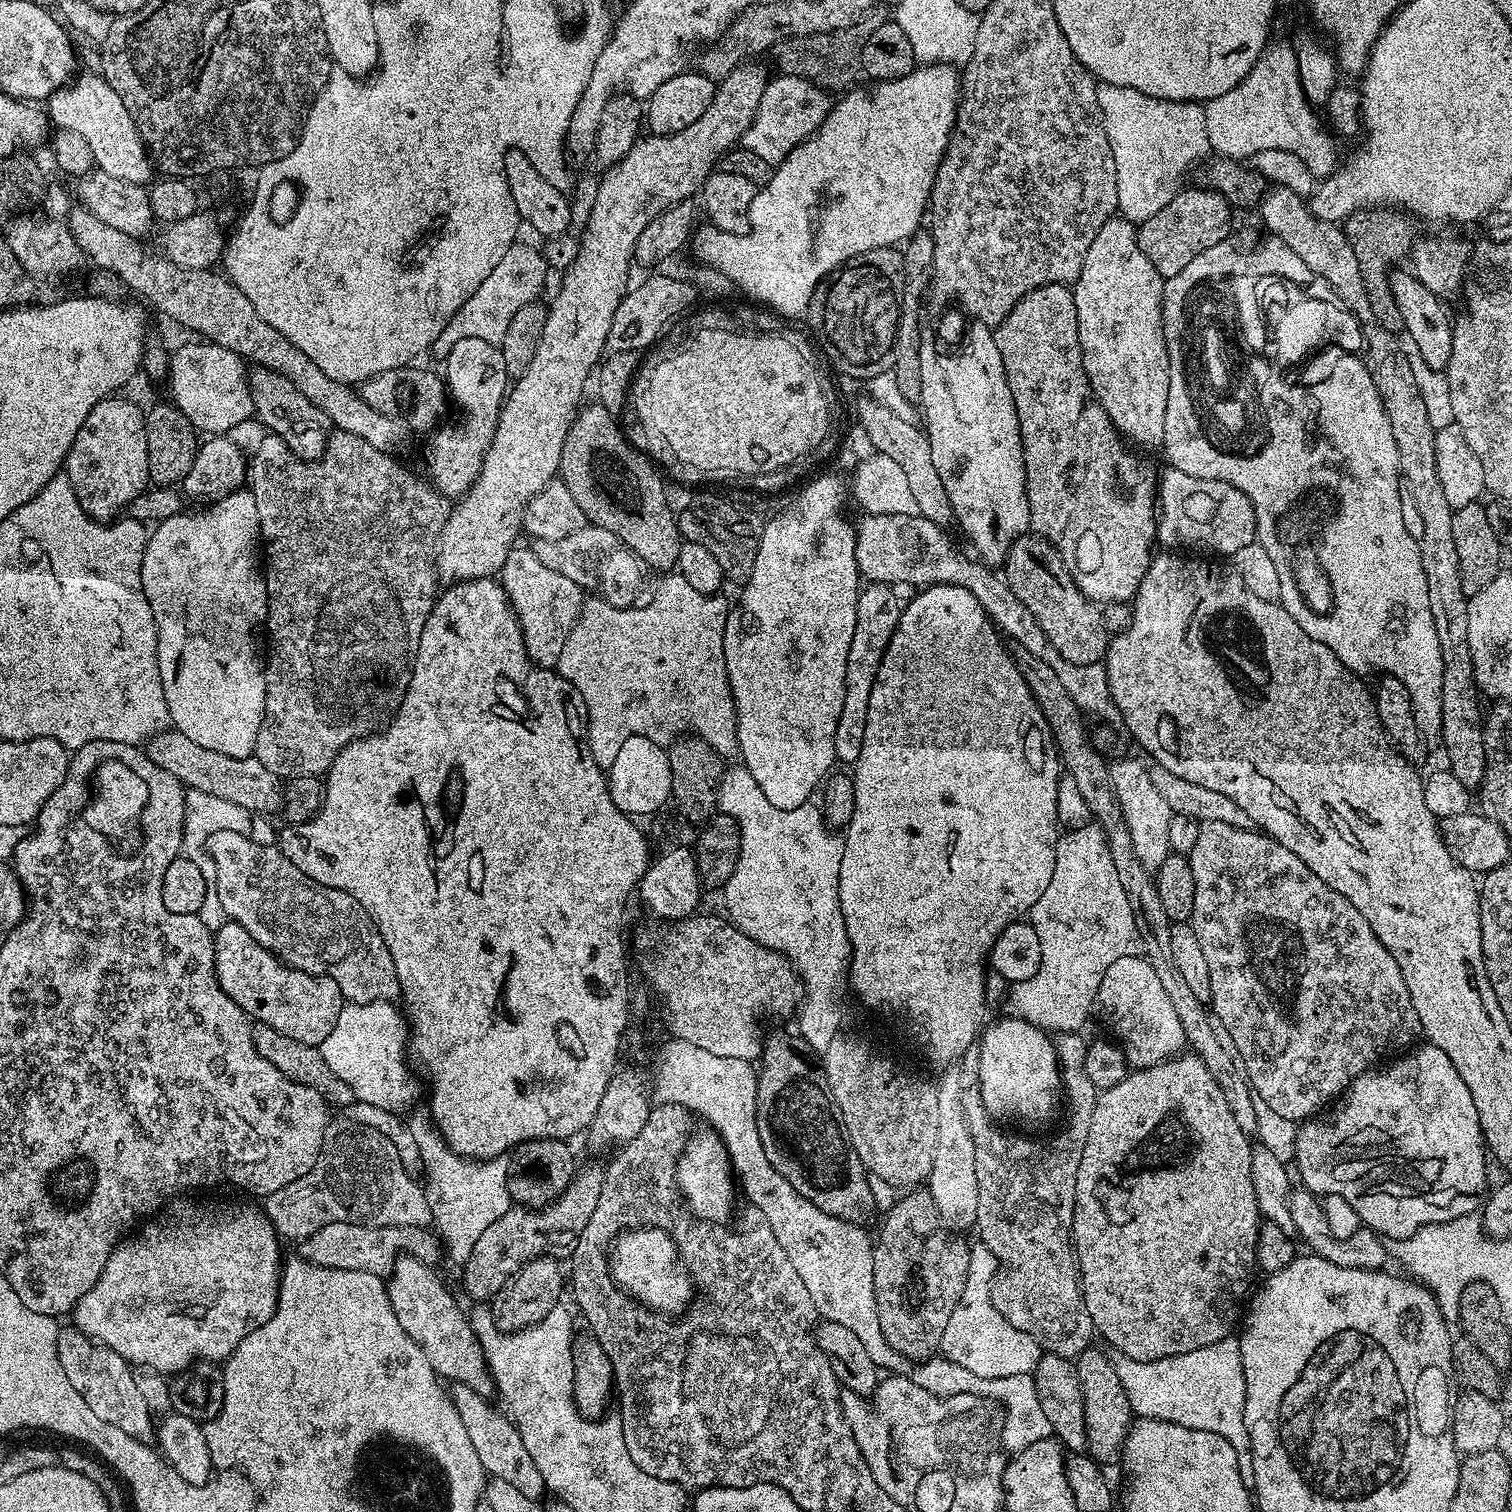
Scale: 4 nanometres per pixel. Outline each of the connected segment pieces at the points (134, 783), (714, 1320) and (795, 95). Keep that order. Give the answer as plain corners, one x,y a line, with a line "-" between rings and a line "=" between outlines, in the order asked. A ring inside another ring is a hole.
104,756
104,760
96,760
92,764
92,772
84,776
84,806
80,811
81,825
89,832
102,834
109,842
117,842
127,832
136,832
140,819
148,811
148,803
152,803
152,784
132,768
132,764
124,764
120,756
=
649,1111
646,1118
646,1126
642,1126
641,1132
638,1133
638,1138
634,1138
628,1144
623,1145
615,1153
616,1156
604,1168
604,1181
602,1182
602,1194
598,1194
598,1206
594,1206
594,1214
590,1214
590,1222
586,1222
586,1230
582,1230
582,1238
578,1238
578,1246
572,1251
570,1263
572,1263
572,1280
570,1276
570,1290
572,1286
572,1296
576,1299
576,1304
580,1307
580,1312
584,1315
584,1320
589,1324
591,1335
595,1336
596,1341
602,1346
602,1350
610,1358
610,1366
612,1367
612,1379
614,1381
614,1392
620,1396
620,1413
618,1419
622,1426
622,1438
626,1442
626,1450
630,1454
630,1458
634,1462
634,1466
638,1466
638,1470
642,1470
646,1474
650,1474
654,1478
664,1479
666,1482
676,1483
679,1488
685,1490
699,1490
701,1488
745,1488
752,1484
762,1484
764,1478
764,1466
762,1458
758,1458
758,1454
752,1452
750,1444
740,1444
736,1440
730,1438
728,1426
730,1426
730,1414
726,1414
724,1410
730,1408
730,1402
724,1402
724,1386
728,1384
728,1380
736,1380
736,1382
744,1382
742,1376
742,1340
732,1340
732,1332
805,1332
813,1330
817,1327
818,1317
815,1312
814,1304
810,1300
809,1291
806,1290
805,1283
802,1282
800,1275
794,1270
793,1263
786,1256
782,1247
778,1244
778,1238
775,1237
774,1230
765,1222
752,1224
745,1232
735,1232
732,1228
727,1228
729,1225
724,1222
713,1222
710,1220
698,1220
688,1210
687,1204
684,1203
680,1187
676,1185
676,1163
678,1158
684,1153
684,1145
688,1142
688,1137
692,1135
694,1126
686,1126
686,1130
682,1130
682,1134
678,1134
678,1130
672,1130
670,1122
658,1122
654,1124
654,1114
-
643,1227
657,1228
663,1232
667,1232
671,1236
672,1241
676,1243
676,1249
681,1260
684,1261
684,1267
691,1279
695,1281
704,1291
704,1304
697,1303
695,1306
689,1307
673,1324
667,1324
667,1319
661,1318
657,1313
641,1306
637,1301
629,1298
625,1293
621,1292
612,1282
612,1273
610,1271
609,1252
610,1245
622,1232
629,1231
633,1228
=
780,74
777,77
777,80
776,77
769,79
766,90
762,94
762,102
758,102
758,114
754,118
750,130
746,130
742,141
743,147
754,150
754,154
760,155
764,161
770,162
774,166
788,157
796,149
798,142
807,140
819,128
820,123
831,112
834,103
833,97
828,97
829,93
815,80
809,80
806,76
787,74

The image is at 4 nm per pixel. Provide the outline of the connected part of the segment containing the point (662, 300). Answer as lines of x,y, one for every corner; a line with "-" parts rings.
652,276
640,285
629,287
624,293
618,310
614,310
614,322
610,326
607,351
634,351
639,353
648,348
664,332
667,324
672,324
695,301
698,295
691,279
679,280
676,276

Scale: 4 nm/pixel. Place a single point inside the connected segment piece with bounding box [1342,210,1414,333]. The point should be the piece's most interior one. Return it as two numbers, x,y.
1378,239

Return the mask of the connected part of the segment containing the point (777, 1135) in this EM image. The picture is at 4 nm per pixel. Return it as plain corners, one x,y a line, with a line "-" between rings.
772,1032
766,1036
758,1057
758,1137
774,1170
782,1174
802,1198
838,1219
864,1222
872,1212
870,1176
850,1142
842,1110
838,1110
838,1102
834,1102
834,1090
830,1090
830,1082
826,1082
823,1067
819,1063
812,1064
812,1059
813,1051
799,1035

